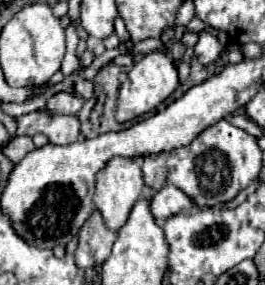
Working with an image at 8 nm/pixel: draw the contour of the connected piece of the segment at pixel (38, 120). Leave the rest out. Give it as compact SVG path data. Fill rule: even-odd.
M31 112L19 120L17 134L35 136L37 132L47 136L51 144L73 144L79 138L79 118L77 116L51 116L47 112Z

